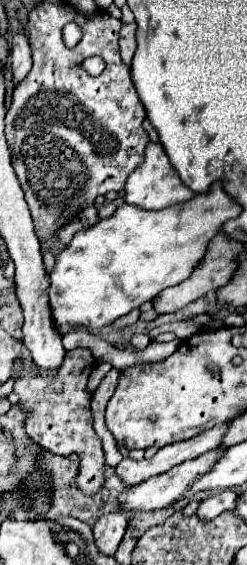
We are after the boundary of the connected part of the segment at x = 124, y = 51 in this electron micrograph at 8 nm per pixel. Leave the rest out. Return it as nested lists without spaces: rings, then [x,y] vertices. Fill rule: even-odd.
[[[125,24],[119,34],[121,34],[121,40],[119,40],[121,58],[129,66],[131,64],[131,58],[135,54],[135,24]]]

